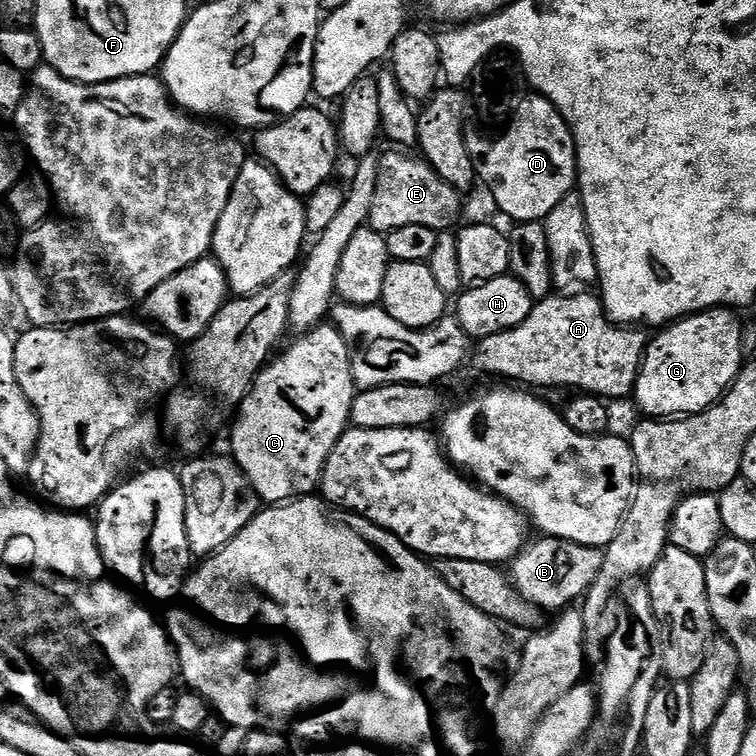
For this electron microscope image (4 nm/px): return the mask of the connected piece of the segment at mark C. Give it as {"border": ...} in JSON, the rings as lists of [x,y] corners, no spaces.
{"border":[[[321,322],[295,338],[297,340],[280,357],[277,355],[260,369],[251,390],[238,406],[236,425],[232,428],[231,459],[236,461],[250,486],[254,486],[261,501],[268,506],[311,496],[319,489],[326,462],[341,434],[350,427],[352,403],[358,391],[348,343],[335,324]]]}

